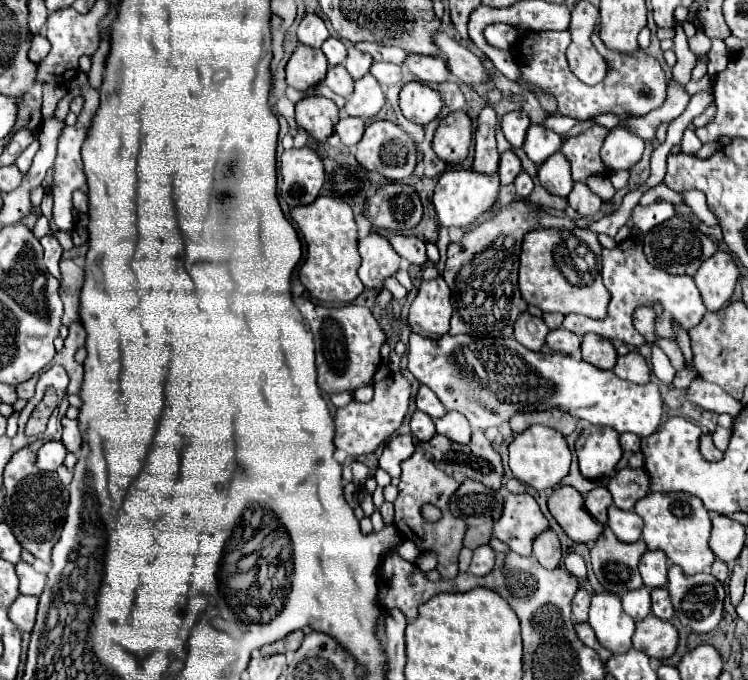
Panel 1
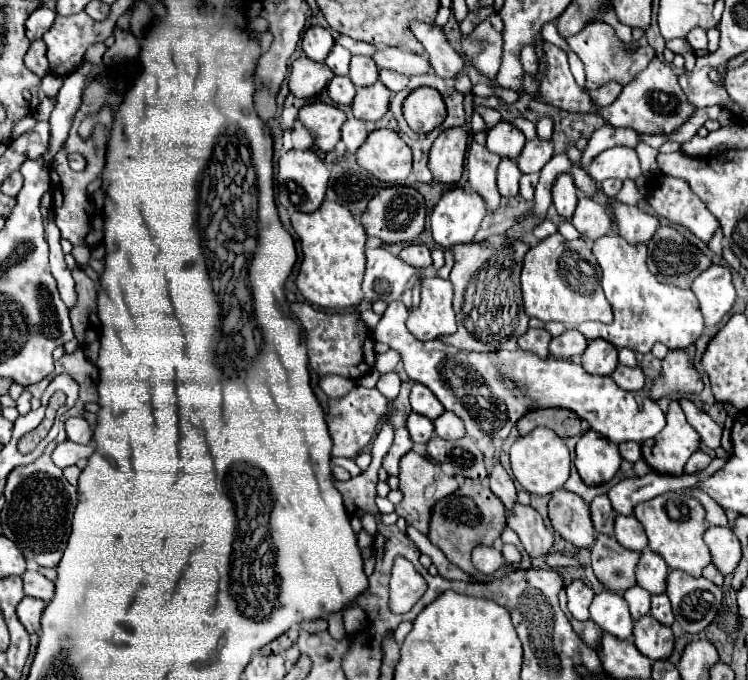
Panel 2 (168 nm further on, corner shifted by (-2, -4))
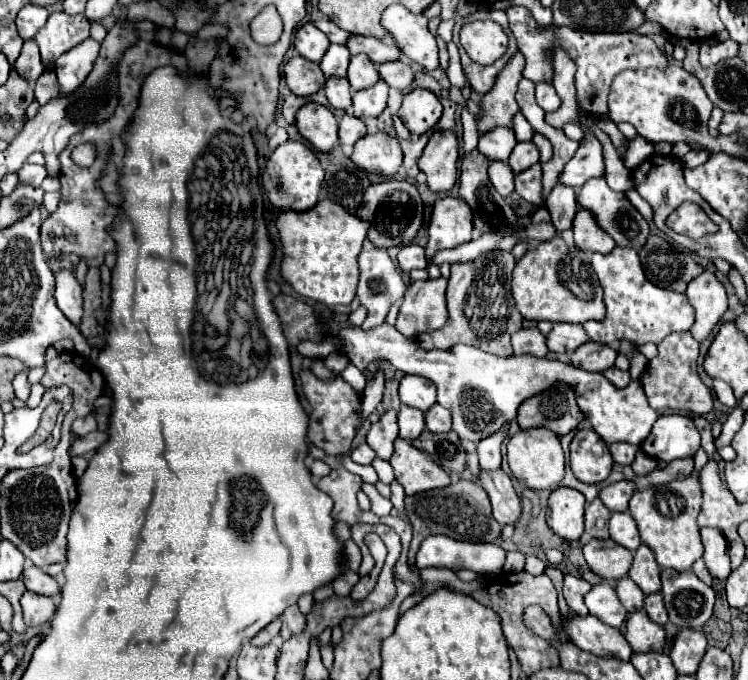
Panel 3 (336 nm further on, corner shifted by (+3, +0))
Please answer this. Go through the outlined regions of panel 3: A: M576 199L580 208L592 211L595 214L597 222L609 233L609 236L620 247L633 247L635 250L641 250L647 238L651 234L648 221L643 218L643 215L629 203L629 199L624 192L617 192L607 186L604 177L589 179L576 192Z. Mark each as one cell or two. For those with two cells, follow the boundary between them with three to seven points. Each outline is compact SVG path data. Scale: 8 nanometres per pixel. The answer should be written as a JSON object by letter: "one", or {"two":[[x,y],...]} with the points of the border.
{"A":"one"}

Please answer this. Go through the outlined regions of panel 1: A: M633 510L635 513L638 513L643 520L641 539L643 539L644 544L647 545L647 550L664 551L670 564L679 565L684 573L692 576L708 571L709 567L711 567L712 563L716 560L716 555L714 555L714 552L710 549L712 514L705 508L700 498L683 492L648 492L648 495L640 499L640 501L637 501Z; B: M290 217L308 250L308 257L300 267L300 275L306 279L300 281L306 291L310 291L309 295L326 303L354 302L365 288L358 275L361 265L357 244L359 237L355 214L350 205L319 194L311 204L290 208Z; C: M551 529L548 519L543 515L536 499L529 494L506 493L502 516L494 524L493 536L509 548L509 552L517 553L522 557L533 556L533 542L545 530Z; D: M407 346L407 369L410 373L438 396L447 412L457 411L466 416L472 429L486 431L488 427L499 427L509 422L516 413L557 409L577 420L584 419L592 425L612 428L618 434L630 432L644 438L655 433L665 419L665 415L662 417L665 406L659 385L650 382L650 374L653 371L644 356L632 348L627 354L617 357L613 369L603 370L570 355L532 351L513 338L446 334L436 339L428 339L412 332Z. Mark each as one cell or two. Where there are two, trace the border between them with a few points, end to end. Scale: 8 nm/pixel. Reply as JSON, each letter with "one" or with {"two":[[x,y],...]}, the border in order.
{"A":"one","B":"one","C":"one","D":{"two":[[610,370],[621,378],[632,382],[639,384],[649,382]]}}

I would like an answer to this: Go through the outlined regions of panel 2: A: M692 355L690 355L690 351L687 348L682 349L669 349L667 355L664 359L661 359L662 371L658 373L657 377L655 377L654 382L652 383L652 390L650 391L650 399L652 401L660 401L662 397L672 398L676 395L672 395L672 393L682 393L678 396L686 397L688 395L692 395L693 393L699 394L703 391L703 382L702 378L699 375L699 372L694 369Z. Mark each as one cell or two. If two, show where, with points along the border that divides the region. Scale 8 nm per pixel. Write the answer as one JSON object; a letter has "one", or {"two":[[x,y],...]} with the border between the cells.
{"A":"one"}

